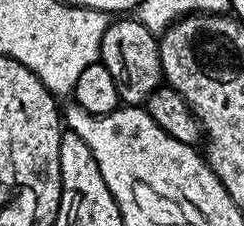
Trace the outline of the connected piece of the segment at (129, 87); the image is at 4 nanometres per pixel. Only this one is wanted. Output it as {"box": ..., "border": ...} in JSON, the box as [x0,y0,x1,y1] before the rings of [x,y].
{"box":[99,18,164,105],"border":[[[138,18],[112,19],[111,25],[105,30],[105,38],[101,38],[99,58],[105,70],[113,74],[117,94],[124,105],[146,105],[148,98],[164,83],[156,33],[147,29]]]}

